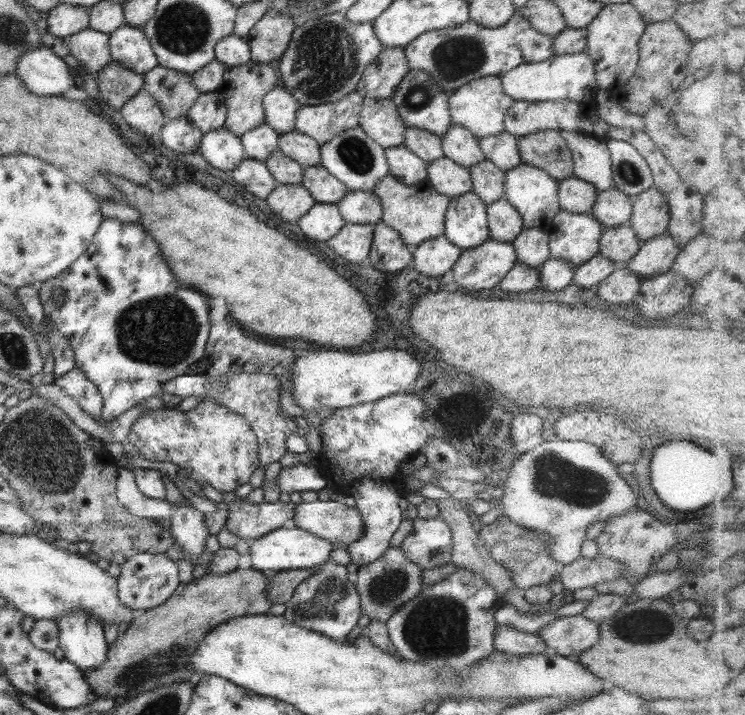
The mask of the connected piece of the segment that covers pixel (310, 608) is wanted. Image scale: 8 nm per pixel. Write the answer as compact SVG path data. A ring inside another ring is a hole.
M332 560L325 561L315 572L295 587L291 598L284 603L282 617L301 628L321 633L330 639L341 641L351 628L357 624L361 616L360 598L353 582L349 582L349 574L345 565Z

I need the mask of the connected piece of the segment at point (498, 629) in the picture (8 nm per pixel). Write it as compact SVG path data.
M495 625L492 645L495 651L507 656L546 654L546 644L535 634L529 634L507 625Z

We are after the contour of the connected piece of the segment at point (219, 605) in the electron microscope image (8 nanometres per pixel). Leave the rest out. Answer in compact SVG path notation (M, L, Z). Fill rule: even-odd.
M253 568L235 569L221 574L205 574L202 577L179 583L169 599L163 604L144 612L137 613L127 625L123 634L117 635L114 642L108 644L105 660L96 667L85 669L82 672L83 681L97 699L124 698L127 690L141 684L149 678L155 678L159 674L167 674L173 670L183 670L187 666L187 660L193 656L194 649L198 648L198 641L207 632L211 632L218 624L237 618L239 616L253 616L266 614L272 602L265 598L264 586L267 582L267 573L261 573Z

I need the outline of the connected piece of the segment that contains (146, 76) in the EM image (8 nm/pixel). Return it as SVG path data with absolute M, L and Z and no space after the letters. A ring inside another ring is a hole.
M155 66L142 74L142 89L156 100L166 120L186 116L200 92L190 75Z

